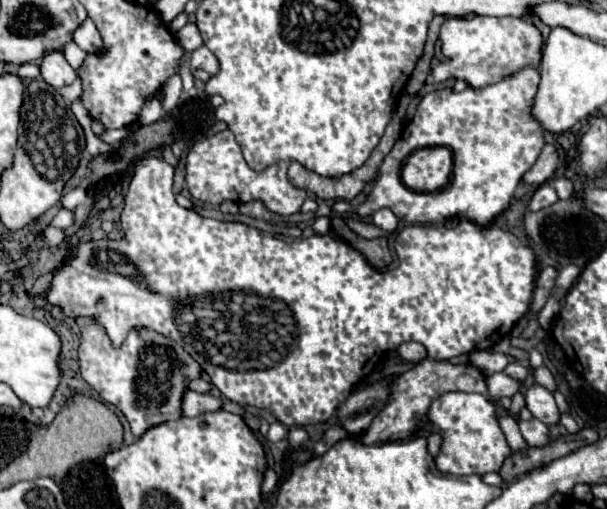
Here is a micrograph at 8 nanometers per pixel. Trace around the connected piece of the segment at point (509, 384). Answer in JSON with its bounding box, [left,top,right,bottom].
[486,372,522,400]

